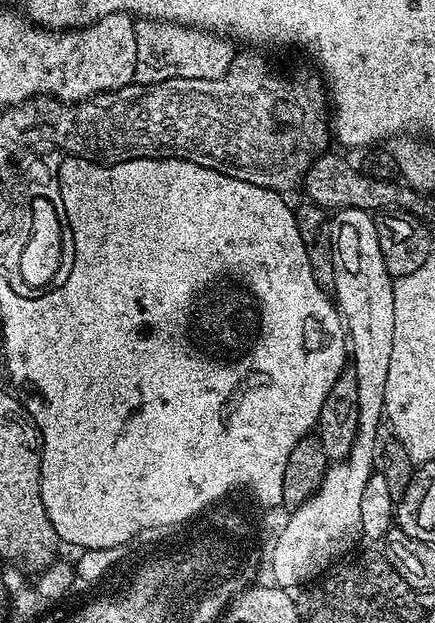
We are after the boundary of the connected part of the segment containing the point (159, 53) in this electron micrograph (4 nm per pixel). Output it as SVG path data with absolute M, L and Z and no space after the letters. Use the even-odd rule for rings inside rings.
M140 20L136 22L138 40L138 64L136 82L147 84L161 82L171 78L205 78L214 80L225 74L232 65L234 57L233 43L207 30L198 30L191 26L182 26L158 20Z

